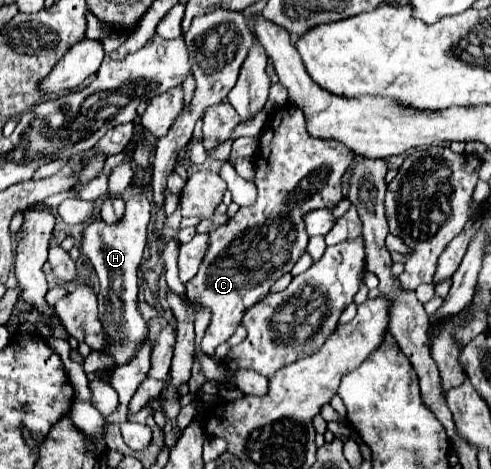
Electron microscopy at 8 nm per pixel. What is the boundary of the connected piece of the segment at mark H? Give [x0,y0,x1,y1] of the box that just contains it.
[80,193,152,367]

